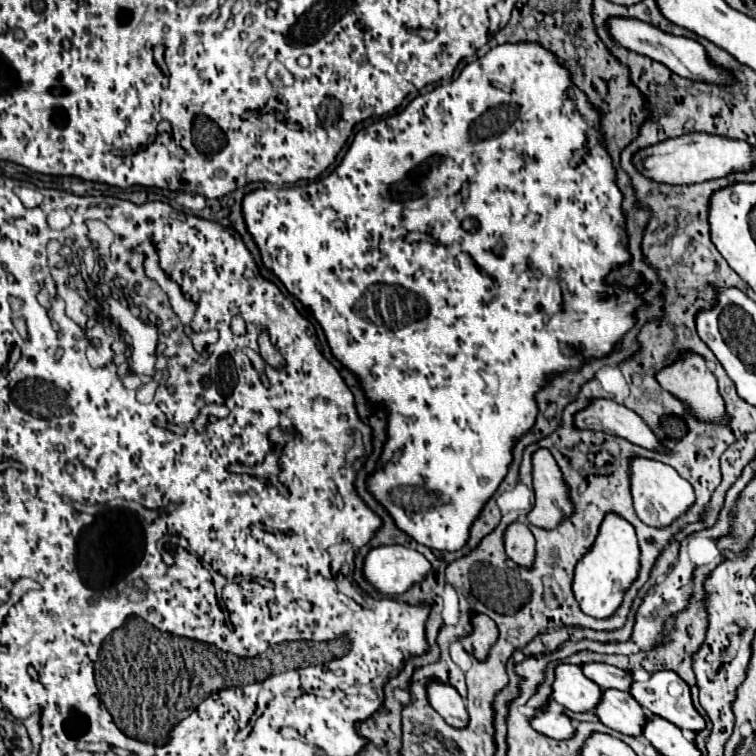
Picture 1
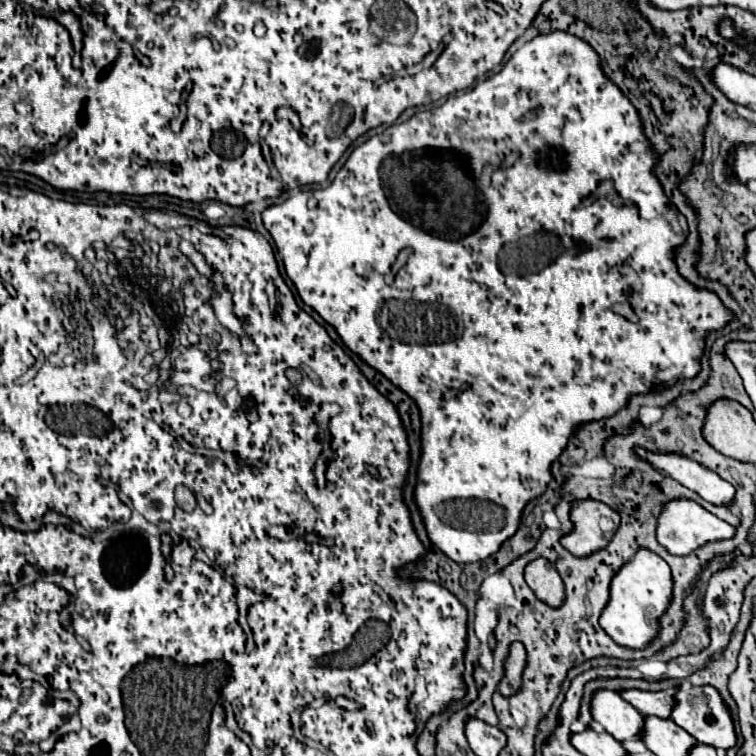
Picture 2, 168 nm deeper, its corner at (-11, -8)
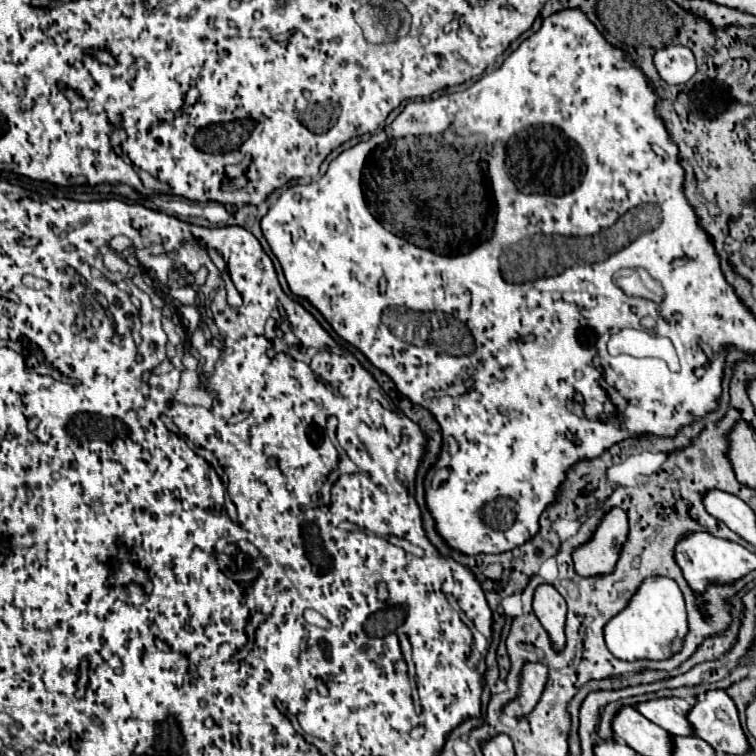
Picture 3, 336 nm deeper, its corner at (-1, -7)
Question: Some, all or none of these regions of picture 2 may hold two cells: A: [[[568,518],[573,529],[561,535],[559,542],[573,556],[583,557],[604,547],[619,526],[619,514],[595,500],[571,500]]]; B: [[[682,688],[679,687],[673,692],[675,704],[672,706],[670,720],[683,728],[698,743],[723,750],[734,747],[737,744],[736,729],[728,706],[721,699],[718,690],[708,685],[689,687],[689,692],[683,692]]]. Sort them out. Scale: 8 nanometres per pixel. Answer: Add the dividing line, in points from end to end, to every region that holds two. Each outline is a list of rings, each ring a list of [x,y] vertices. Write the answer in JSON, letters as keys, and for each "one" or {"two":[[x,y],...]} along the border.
{"A":"one","B":"one"}

